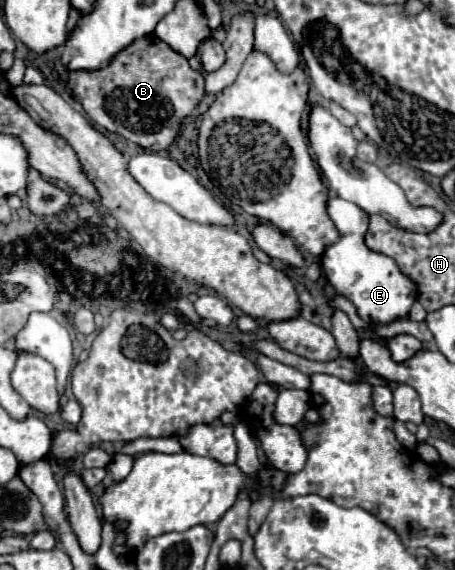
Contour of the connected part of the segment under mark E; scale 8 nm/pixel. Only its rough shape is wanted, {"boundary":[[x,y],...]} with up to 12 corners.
{"boundary":[[328,201],[340,241],[320,261],[370,325],[408,317],[416,283],[364,245],[370,217]]}

